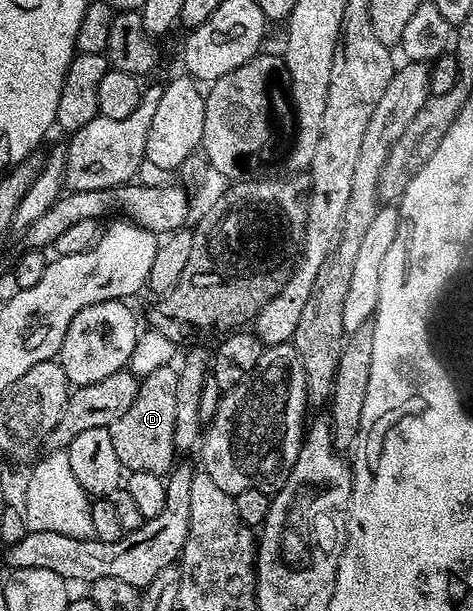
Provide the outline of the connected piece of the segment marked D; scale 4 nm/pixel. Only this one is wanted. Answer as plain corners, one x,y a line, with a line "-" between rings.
170,365
141,376
136,397
132,405
128,405
128,413
124,413
124,417
120,417
110,426
116,457
120,457
127,472
139,471
165,476
175,466
177,380
178,371

